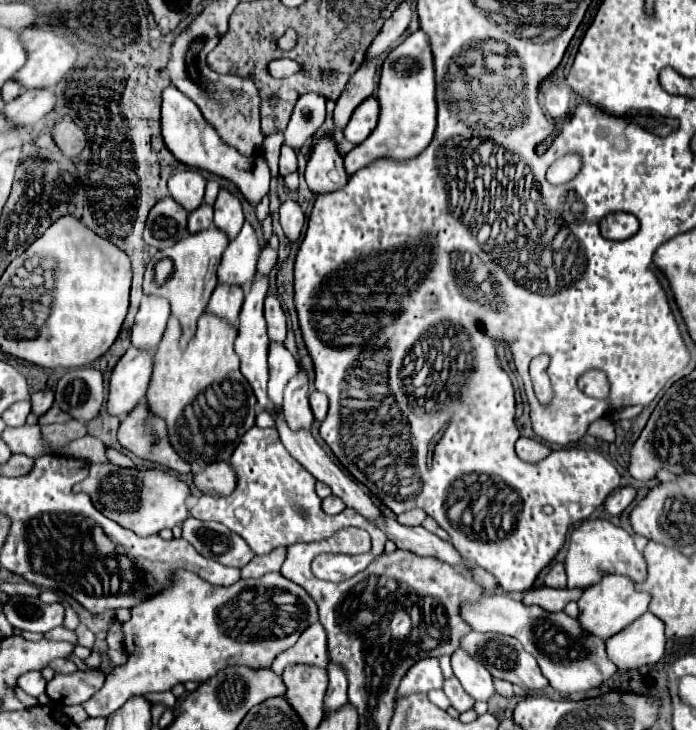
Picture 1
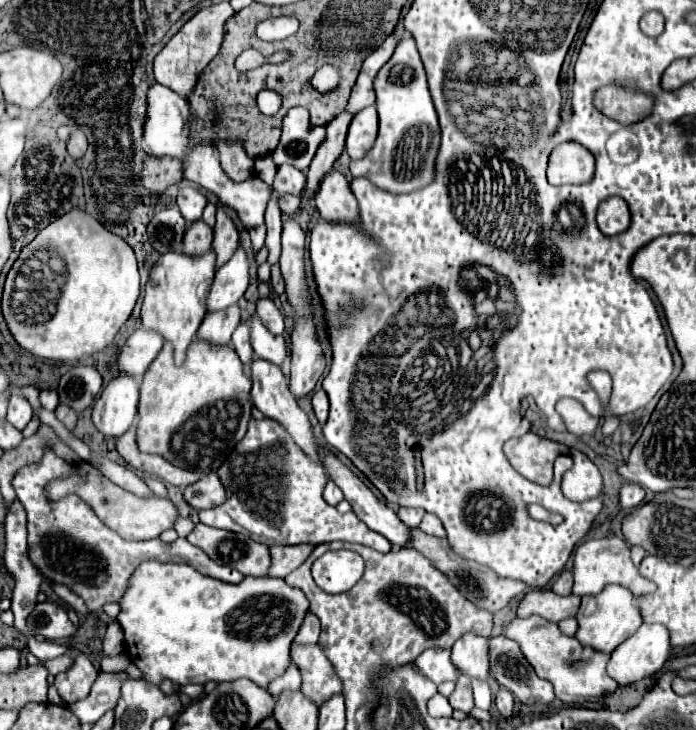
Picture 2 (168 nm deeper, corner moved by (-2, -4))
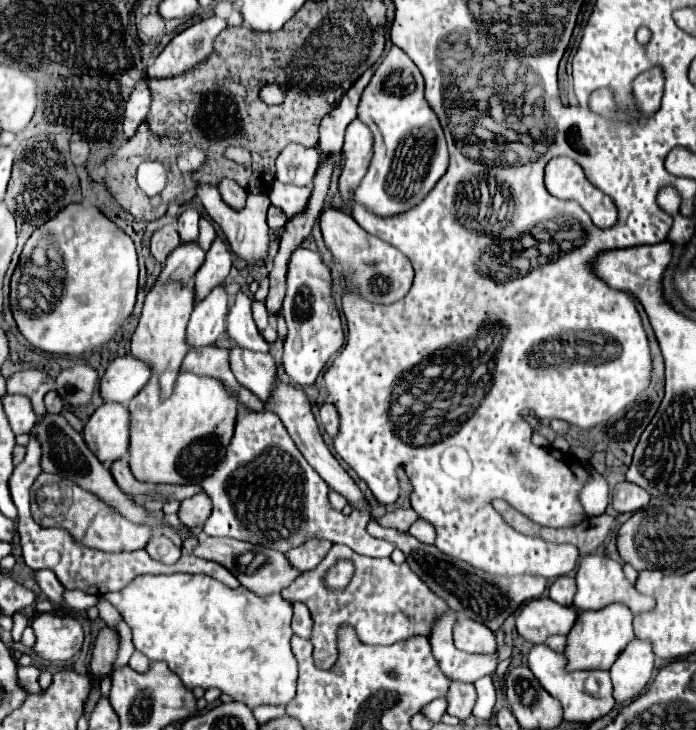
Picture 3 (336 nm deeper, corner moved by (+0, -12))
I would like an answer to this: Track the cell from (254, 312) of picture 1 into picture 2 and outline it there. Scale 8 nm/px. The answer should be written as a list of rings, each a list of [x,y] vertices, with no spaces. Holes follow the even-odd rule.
[[[247,322],[239,324],[237,330],[233,332],[233,348],[235,352],[239,354],[241,362],[249,368],[249,364],[255,360],[255,352],[251,348],[251,334],[249,334],[251,328],[247,328]]]

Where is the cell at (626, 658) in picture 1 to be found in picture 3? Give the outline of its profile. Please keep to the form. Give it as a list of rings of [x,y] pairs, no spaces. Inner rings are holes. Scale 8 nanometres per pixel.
[[[639,638],[629,642],[629,646],[611,666],[613,698],[617,704],[627,704],[645,690],[653,674],[653,662],[655,654],[649,642],[643,642]]]

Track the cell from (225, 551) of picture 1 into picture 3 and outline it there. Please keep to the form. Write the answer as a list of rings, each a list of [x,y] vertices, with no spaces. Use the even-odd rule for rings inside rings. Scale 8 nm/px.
[[[203,536],[203,538],[199,538],[199,544],[193,550],[193,554],[199,558],[205,558],[205,560],[215,560],[215,562],[223,564],[229,572],[233,572],[235,578],[239,578],[239,582],[245,588],[249,588],[251,592],[257,592],[257,596],[269,596],[269,594],[281,592],[301,574],[301,572],[297,572],[297,568],[293,568],[285,560],[283,552],[261,548],[259,544],[249,544],[249,542],[235,540],[235,538]]]

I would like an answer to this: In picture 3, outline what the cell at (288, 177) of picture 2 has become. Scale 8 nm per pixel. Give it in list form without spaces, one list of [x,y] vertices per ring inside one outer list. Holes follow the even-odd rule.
[[[273,182],[271,186],[271,192],[269,192],[269,198],[275,206],[279,206],[287,220],[291,220],[293,216],[305,212],[307,208],[307,202],[309,202],[309,192],[313,188],[311,186],[293,186],[293,184],[281,184],[281,182]]]

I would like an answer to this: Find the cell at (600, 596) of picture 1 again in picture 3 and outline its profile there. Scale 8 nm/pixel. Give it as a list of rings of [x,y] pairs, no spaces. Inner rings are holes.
[[[609,604],[603,610],[581,612],[575,626],[567,634],[565,658],[567,670],[609,670],[625,646],[635,638],[633,634],[633,614],[623,604]]]

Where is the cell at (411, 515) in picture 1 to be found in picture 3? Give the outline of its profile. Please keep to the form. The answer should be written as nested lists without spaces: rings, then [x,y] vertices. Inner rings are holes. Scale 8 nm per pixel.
[[[397,508],[397,510],[385,512],[381,518],[377,518],[377,522],[379,522],[381,526],[385,526],[385,528],[397,528],[397,530],[407,532],[409,526],[411,526],[417,518],[419,518],[419,516],[417,516],[411,508],[407,508],[407,510]]]

